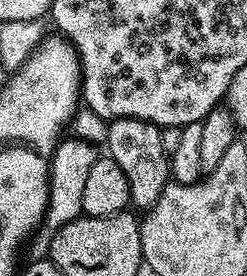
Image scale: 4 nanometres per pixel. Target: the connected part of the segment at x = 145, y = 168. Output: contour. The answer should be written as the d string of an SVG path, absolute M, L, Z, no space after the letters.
M115 118L106 127L105 149L108 156L124 168L124 176L128 176L128 192L131 203L139 206L142 212L154 206L160 200L160 192L171 182L170 155L164 148L162 130L148 120L135 118Z

